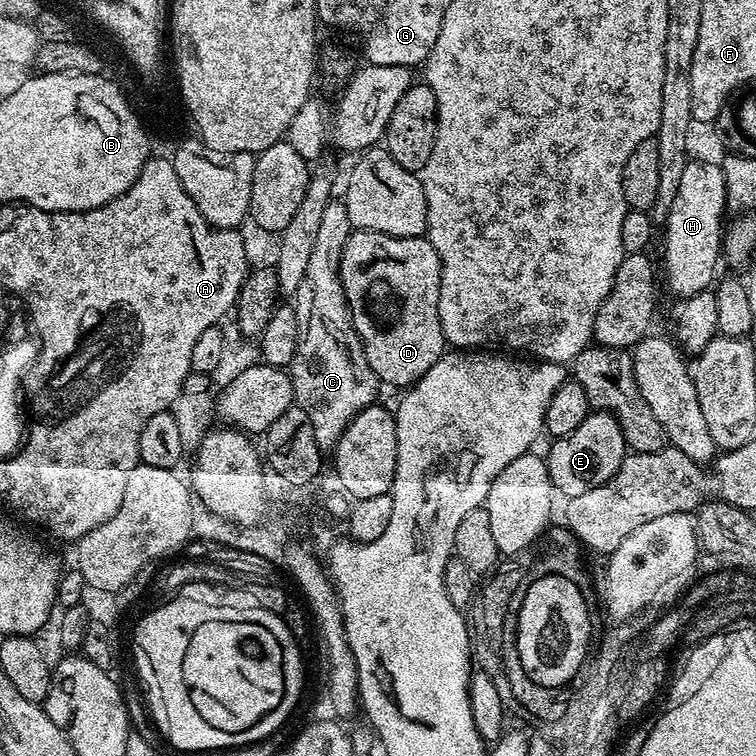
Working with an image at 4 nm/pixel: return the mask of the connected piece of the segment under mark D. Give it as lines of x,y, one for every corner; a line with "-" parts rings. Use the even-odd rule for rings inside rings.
353,231
352,237
346,242
340,277
344,293
348,299
348,308
352,311
352,325
360,335
360,341
366,354
366,362
370,362
370,370
380,379
381,385
393,384
399,390
407,389
438,362
446,351
446,341
442,334
442,322
438,314
438,294
440,293
440,259
438,250
424,236
414,238
398,238
390,234
377,232
-
393,296
400,307
396,321
389,328
380,332
380,319
388,320
392,316
392,304
388,299

